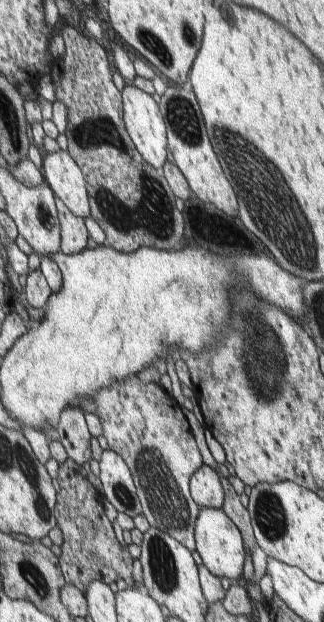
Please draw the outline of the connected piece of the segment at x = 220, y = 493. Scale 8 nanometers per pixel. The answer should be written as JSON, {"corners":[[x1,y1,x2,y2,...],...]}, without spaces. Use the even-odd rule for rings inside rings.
{"corners":[[204,463,190,482,193,498,201,508,223,509,226,492,220,474]]}

